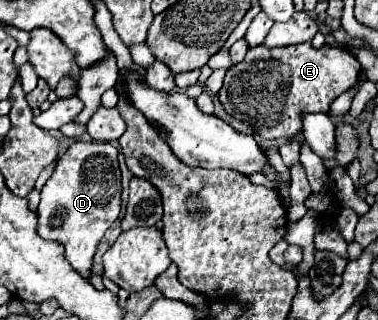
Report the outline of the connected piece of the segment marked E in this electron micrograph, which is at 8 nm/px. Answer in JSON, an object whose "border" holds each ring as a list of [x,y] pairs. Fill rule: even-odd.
{"border":[[[310,42],[292,44],[292,46],[284,46],[284,48],[256,46],[246,52],[246,60],[242,60],[240,64],[234,64],[226,72],[226,78],[218,92],[218,98],[230,116],[248,124],[264,140],[280,140],[280,138],[292,140],[292,138],[296,138],[298,132],[302,132],[300,114],[328,112],[332,100],[338,98],[348,88],[352,88],[352,84],[358,84],[358,82],[360,82],[360,64],[344,48],[334,48],[328,44],[322,48],[314,48]]]}

